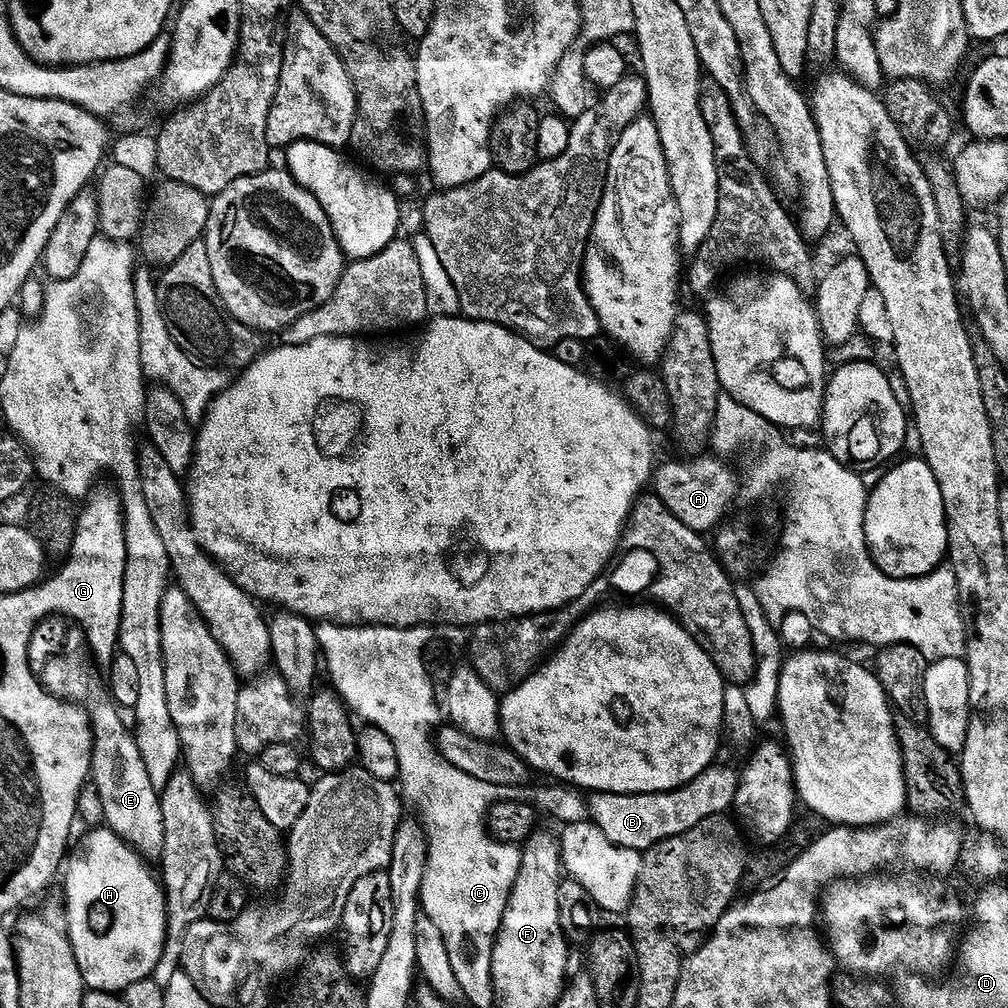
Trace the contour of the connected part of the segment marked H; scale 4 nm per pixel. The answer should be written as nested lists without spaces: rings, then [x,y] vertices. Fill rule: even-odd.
[[[107,826],[99,827],[81,838],[80,845],[71,849],[63,865],[62,903],[68,913],[68,937],[85,985],[94,992],[122,994],[134,982],[149,979],[164,956],[164,944],[168,940],[167,902],[161,881],[156,876],[155,880],[148,869],[149,861],[117,832]]]

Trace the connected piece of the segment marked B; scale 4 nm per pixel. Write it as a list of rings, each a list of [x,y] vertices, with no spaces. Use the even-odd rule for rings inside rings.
[[[713,766],[698,774],[689,784],[684,784],[672,792],[652,794],[614,794],[597,792],[587,797],[588,815],[591,823],[610,838],[619,848],[629,848],[645,853],[655,844],[669,840],[671,836],[682,834],[698,822],[711,816],[727,813],[736,802],[736,787],[740,785],[737,769]]]

